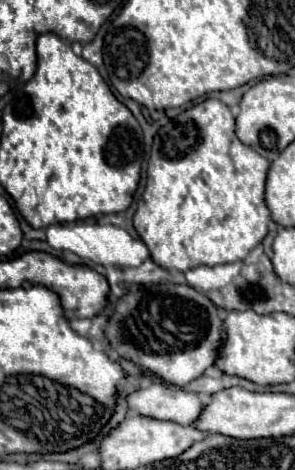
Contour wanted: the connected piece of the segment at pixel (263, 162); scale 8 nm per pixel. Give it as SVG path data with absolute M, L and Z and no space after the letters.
M208 98L206 102L188 108L168 126L160 128L148 160L148 184L134 214L134 228L148 246L152 260L166 270L180 272L200 264L255 264L246 262L244 256L268 234L270 212L264 202L268 166L266 158L236 138L234 116L230 108L216 98Z

